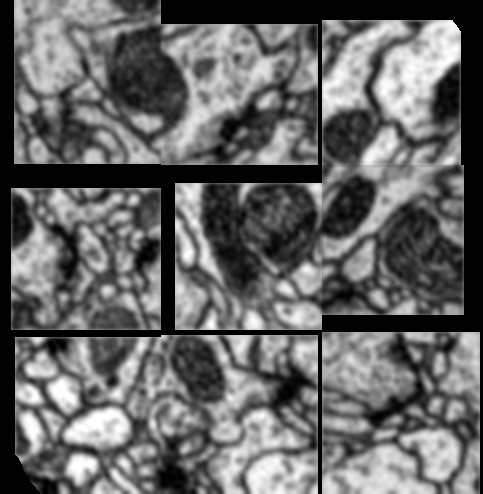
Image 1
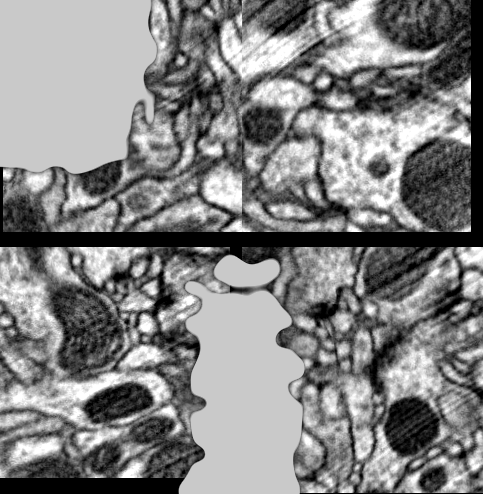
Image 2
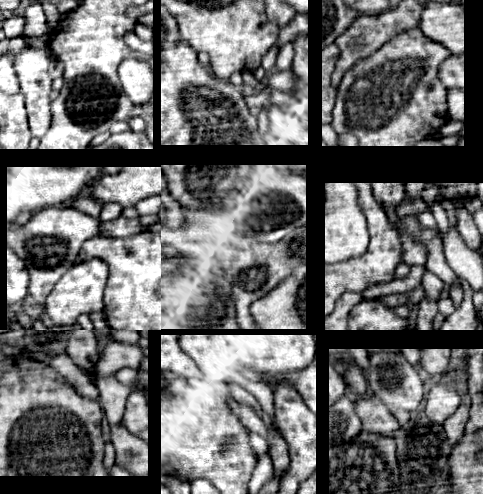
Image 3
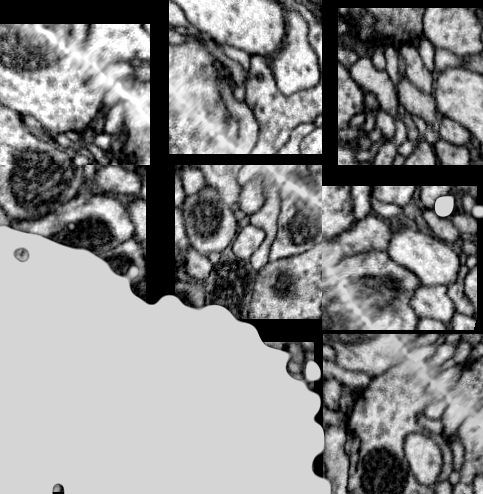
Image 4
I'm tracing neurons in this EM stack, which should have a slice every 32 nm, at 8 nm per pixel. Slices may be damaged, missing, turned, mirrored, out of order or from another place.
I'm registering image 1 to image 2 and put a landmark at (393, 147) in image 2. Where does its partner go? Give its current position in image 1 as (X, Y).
(204, 93)

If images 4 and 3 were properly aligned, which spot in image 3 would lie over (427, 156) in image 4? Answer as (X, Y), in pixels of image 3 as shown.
(468, 314)

